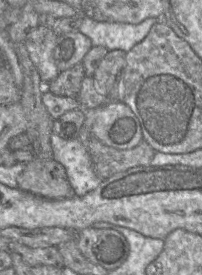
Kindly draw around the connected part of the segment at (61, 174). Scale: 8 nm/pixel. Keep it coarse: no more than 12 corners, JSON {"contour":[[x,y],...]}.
{"contour":[[33,158],[18,188],[46,199],[75,196],[66,170]]}

